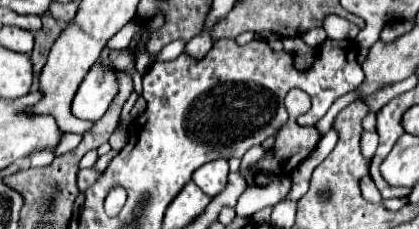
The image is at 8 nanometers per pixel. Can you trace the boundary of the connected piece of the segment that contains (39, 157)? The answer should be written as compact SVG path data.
M42 149L42 151L30 153L28 159L30 159L30 165L32 165L32 167L46 167L46 165L52 163L54 153L50 153L50 149Z

